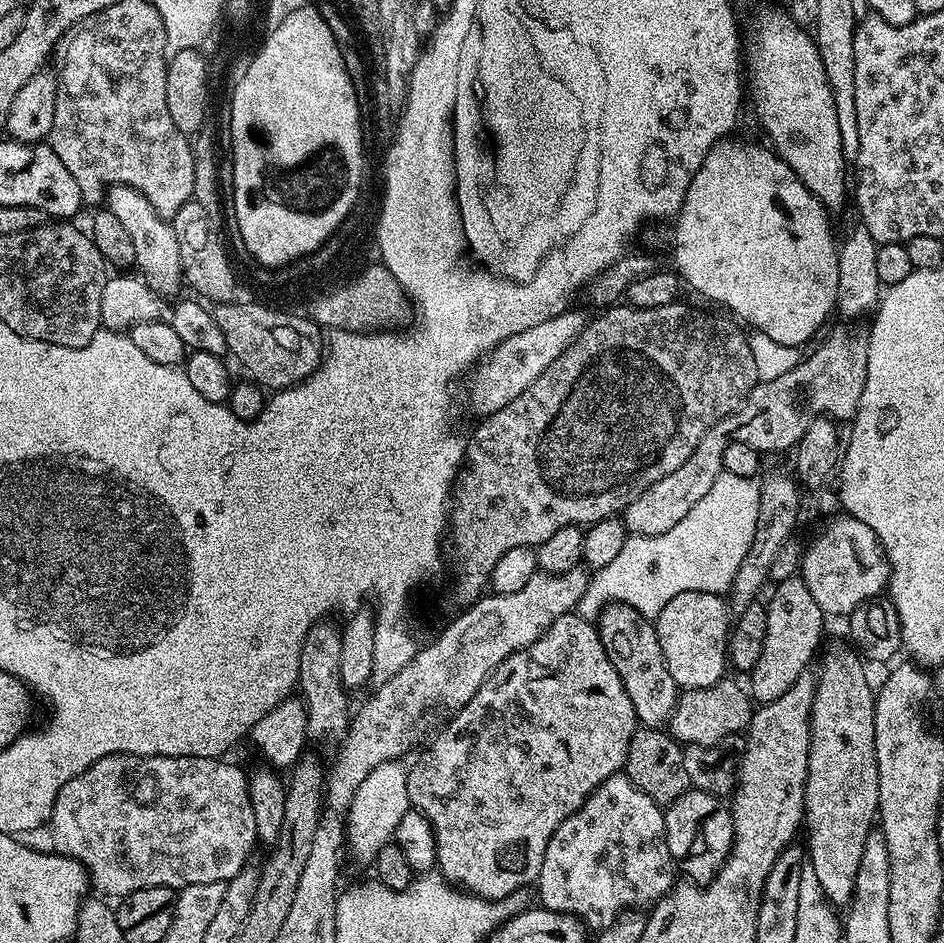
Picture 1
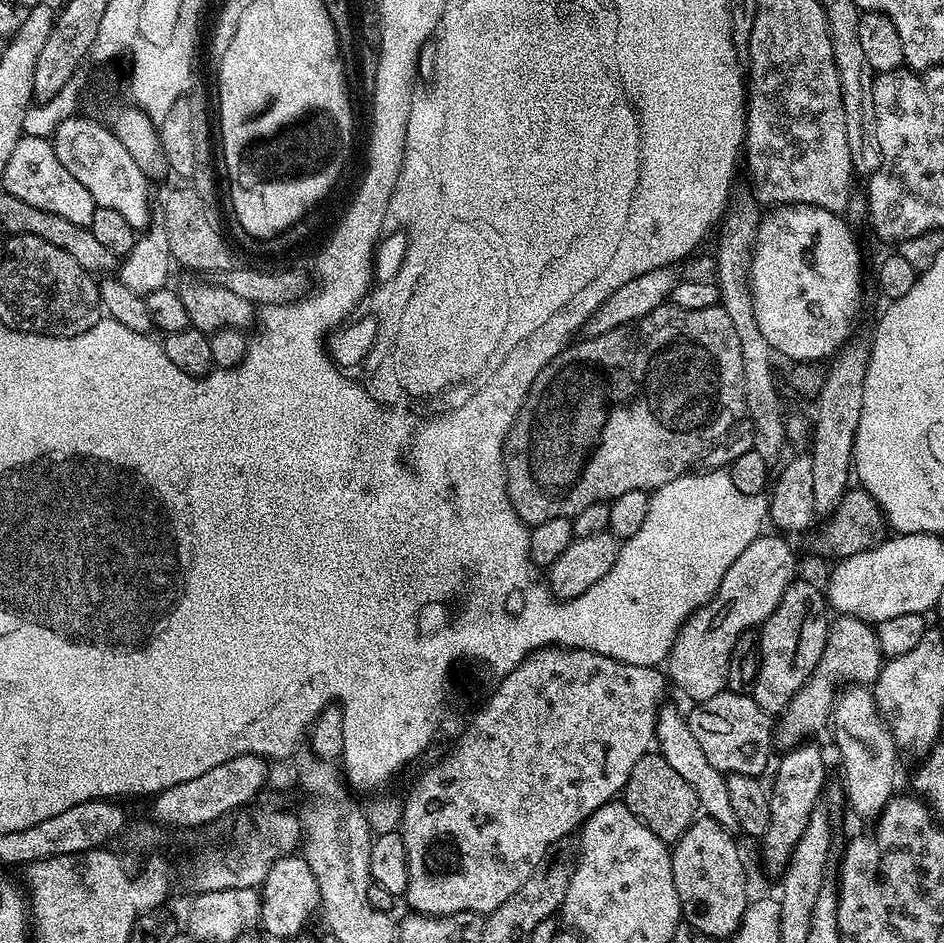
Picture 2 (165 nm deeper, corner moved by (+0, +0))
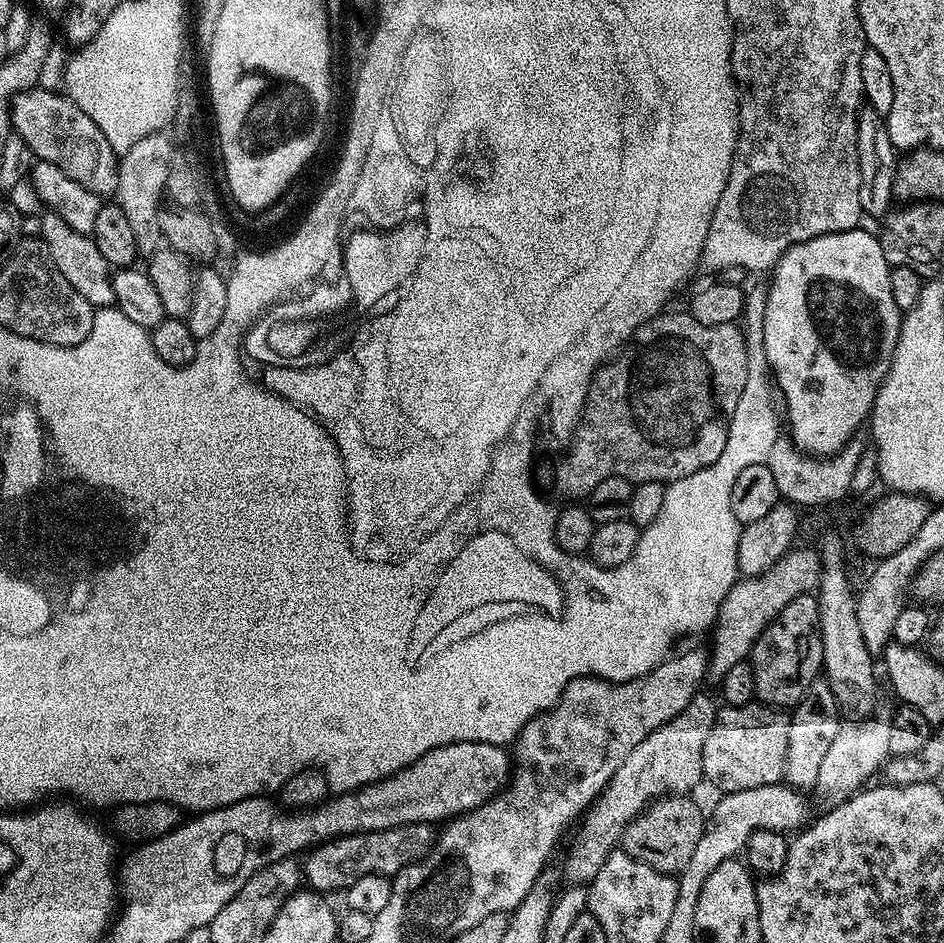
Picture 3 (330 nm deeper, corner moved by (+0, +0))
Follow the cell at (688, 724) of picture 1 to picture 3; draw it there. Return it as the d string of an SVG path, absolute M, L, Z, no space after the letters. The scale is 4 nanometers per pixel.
M760 702L743 704L740 708L724 706L717 711L714 730L710 730L710 738L706 738L706 746L702 750L702 766L704 780L717 788L717 793L737 792L738 790L754 790L754 786L770 786L784 780L786 766L786 748L790 746L789 717L783 711Z

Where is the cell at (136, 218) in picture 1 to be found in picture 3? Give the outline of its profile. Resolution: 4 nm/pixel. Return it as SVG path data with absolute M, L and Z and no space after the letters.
M37 86L18 93L12 99L11 109L12 132L20 136L22 142L26 142L26 146L36 160L45 160L58 166L58 170L62 170L62 174L70 174L70 178L74 178L74 182L78 182L78 186L86 186L86 190L90 190L95 196L108 198L115 193L118 186L116 152L110 146L110 142L106 142L106 134L102 134L102 130L98 130L94 118L90 118L90 114L86 114L71 98L67 95L59 96L56 92L47 92L44 86Z

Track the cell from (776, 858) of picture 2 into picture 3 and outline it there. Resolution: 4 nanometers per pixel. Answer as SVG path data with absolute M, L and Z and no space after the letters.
M818 678L810 685L803 698L791 709L788 725L790 726L790 746L786 748L784 780L792 788L815 789L818 782L818 770L826 759L826 753L830 751L834 738L838 738L842 727L840 706L827 680Z

